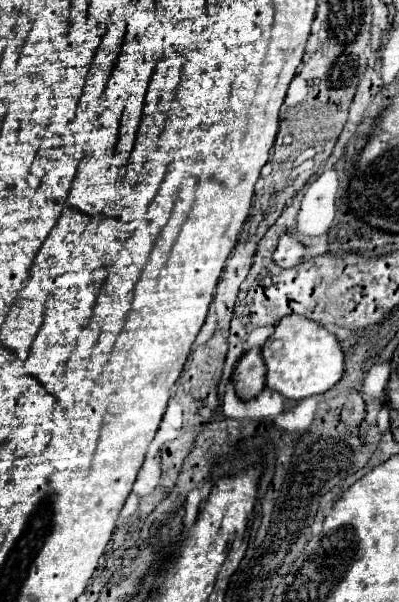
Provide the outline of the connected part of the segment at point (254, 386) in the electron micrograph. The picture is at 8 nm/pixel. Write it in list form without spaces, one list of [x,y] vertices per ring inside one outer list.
[[[250,348],[238,368],[232,374],[232,380],[236,384],[236,394],[242,400],[256,398],[264,390],[264,360],[260,360],[260,348]]]

